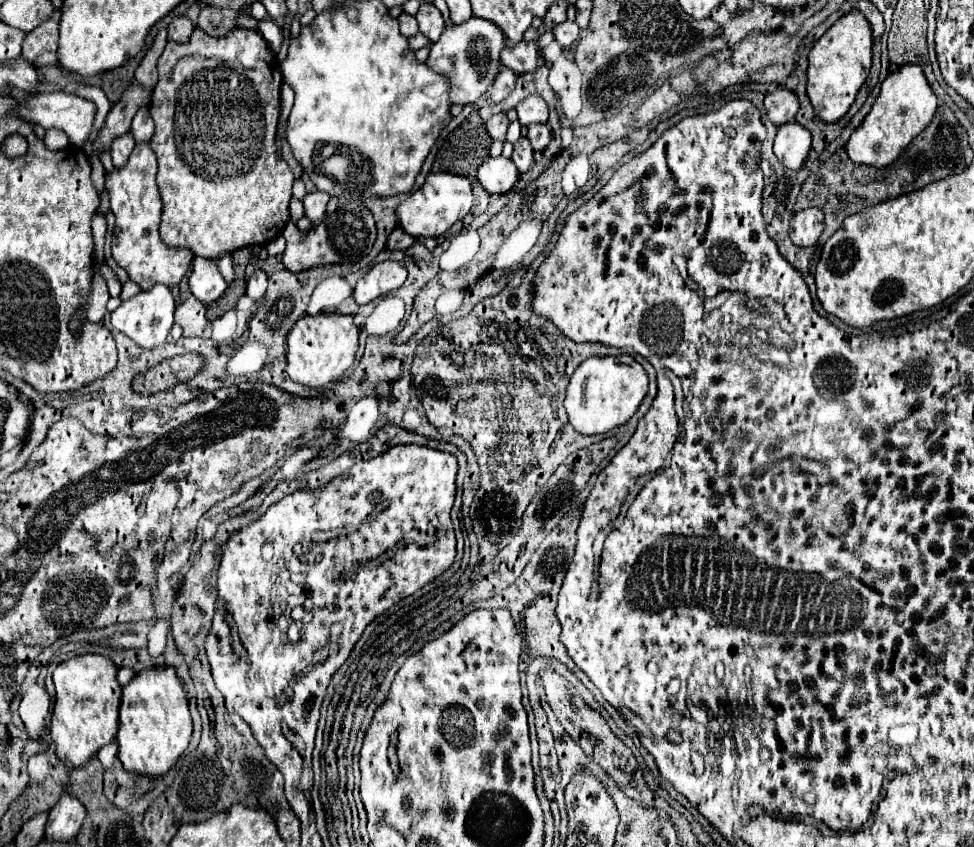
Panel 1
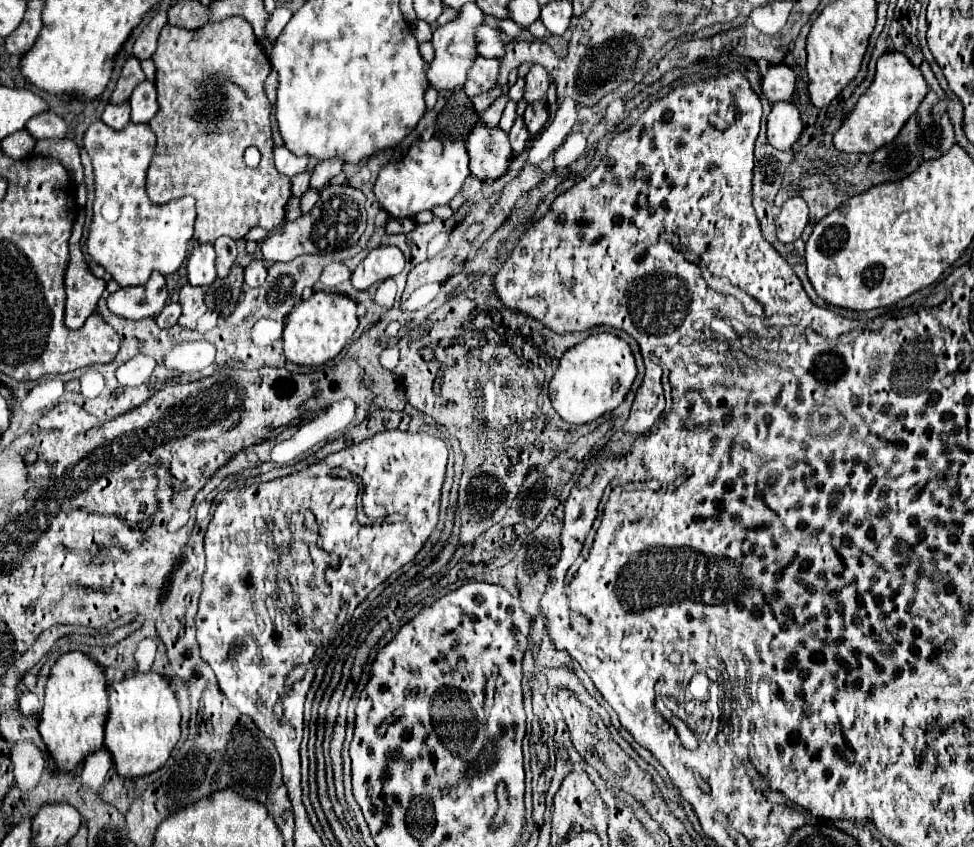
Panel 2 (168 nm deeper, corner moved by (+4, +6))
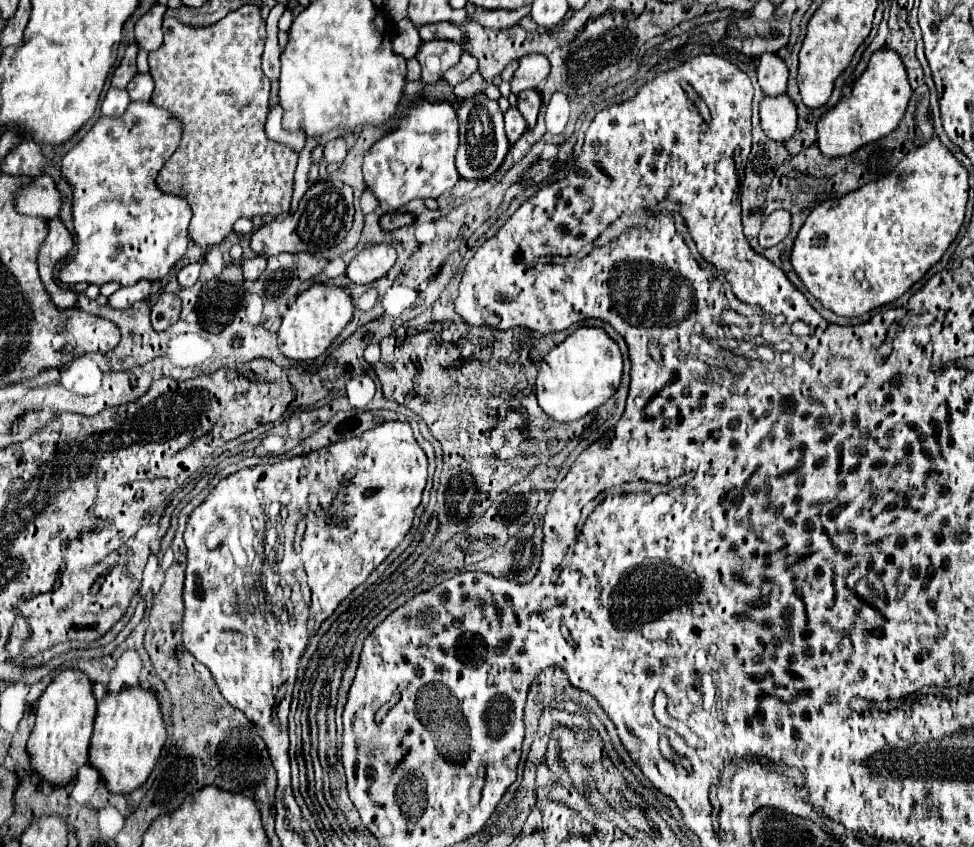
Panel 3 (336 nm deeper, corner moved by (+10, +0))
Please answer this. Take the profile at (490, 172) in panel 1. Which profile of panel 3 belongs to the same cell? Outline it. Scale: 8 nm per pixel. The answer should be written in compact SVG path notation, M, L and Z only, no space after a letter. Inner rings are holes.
M484 94L468 98L460 104L460 108L458 108L460 146L458 146L458 154L456 154L456 168L462 178L486 180L500 168L500 164L504 162L504 156L510 150L502 120L504 120L504 116L498 108L498 102L488 100Z

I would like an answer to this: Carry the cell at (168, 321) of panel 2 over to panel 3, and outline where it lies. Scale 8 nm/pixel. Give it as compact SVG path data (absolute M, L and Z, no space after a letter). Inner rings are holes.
M160 294L158 302L152 306L152 328L166 330L180 318L180 298L176 294Z

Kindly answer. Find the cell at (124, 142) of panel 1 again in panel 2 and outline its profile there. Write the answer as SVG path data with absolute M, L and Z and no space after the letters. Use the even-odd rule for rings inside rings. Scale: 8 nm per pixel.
M108 102L104 114L102 114L102 122L108 124L114 130L122 130L128 122L130 122L130 106L128 102L122 104L112 104Z

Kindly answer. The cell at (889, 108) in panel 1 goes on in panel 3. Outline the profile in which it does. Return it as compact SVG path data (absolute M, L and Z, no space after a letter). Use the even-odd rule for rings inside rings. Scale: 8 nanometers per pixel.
M876 50L870 58L868 68L856 80L852 94L848 100L840 100L830 112L826 112L818 120L818 148L826 158L850 156L858 148L888 136L902 122L908 102L912 96L912 88L908 82L908 74L904 62L894 50Z

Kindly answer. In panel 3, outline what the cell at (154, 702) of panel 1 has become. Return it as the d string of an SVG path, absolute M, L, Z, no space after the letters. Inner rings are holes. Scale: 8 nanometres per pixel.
M140 686L122 688L122 692L106 694L98 702L94 734L90 740L90 764L100 770L106 788L114 794L128 794L140 788L156 762L166 742L166 722L162 718L156 694Z

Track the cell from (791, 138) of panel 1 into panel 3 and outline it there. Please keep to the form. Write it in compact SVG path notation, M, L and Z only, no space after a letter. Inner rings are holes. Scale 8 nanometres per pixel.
M784 94L778 98L764 96L760 102L760 126L768 138L782 144L796 132L796 106Z

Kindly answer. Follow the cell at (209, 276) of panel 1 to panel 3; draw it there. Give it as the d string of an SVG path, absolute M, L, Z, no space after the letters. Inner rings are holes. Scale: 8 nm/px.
M194 262L194 264L188 264L188 266L184 266L180 272L178 272L178 282L180 282L180 286L182 288L188 288L188 286L192 286L196 280L198 280L198 276L200 276L200 262Z

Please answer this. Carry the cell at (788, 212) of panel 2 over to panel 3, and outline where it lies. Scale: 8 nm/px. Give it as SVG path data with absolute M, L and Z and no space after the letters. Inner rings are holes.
M776 210L770 216L766 216L764 224L762 224L760 238L758 238L760 244L762 244L762 248L770 248L770 246L780 244L790 234L790 228L792 228L792 216L790 216L790 212Z

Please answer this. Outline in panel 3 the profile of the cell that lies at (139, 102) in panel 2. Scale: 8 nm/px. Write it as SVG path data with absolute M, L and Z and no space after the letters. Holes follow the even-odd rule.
M136 74L126 90L128 90L130 100L134 100L134 102L150 102L152 90L154 90L152 76L150 74Z

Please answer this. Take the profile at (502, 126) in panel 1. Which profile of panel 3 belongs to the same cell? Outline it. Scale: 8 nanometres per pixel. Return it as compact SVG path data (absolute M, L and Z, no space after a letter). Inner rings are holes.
M474 72L474 76L470 80L466 80L466 84L458 84L458 88L454 88L454 94L458 100L466 100L466 98L480 94L484 88L486 88L484 78L480 76L480 72Z

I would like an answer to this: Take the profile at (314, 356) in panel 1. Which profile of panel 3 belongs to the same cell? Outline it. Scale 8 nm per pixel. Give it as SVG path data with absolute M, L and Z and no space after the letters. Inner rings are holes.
M312 284L306 292L302 292L296 298L296 302L282 316L282 326L278 330L280 352L296 362L320 358L352 320L352 312L354 306L348 290L326 284Z

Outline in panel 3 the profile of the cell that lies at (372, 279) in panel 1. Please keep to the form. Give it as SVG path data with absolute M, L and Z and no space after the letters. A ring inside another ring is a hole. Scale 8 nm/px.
M376 244L364 248L348 264L346 276L352 284L370 284L388 274L396 262L396 250L388 244Z

